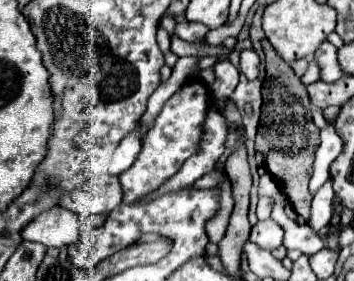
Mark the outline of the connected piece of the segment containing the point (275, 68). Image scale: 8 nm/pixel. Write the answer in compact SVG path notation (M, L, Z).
M264 41L262 43L266 53L266 79L262 85L262 117L258 125L256 135L256 151L262 151L266 155L264 167L284 185L284 193L294 207L296 215L304 217L304 221L310 219L310 203L312 195L308 189L308 181L312 177L312 163L314 163L314 151L318 149L320 141L320 129L314 125L310 111L302 111L298 107L298 85L300 79L294 75L292 67L278 57L276 49Z

